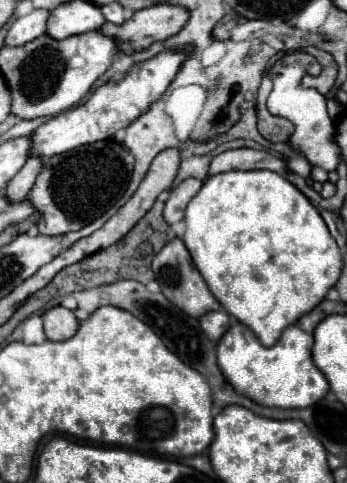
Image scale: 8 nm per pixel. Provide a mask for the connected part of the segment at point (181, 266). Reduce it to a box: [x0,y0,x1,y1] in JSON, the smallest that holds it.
[152,239,222,319]

